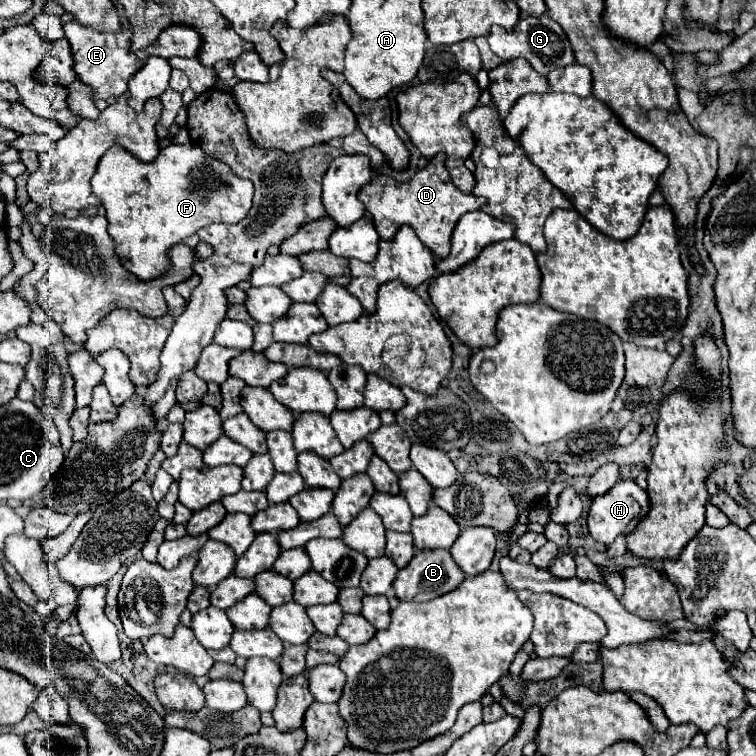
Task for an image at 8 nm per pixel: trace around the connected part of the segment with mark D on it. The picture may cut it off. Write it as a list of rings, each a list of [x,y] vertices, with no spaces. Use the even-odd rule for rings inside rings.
[[[438,154],[428,162],[426,168],[419,169],[410,182],[398,184],[394,178],[378,176],[376,180],[372,180],[372,184],[360,190],[358,200],[366,206],[382,240],[392,240],[398,228],[408,224],[436,258],[446,258],[450,254],[450,236],[456,222],[466,212],[480,210],[482,204],[478,196],[464,194],[452,184],[444,160],[446,156]]]

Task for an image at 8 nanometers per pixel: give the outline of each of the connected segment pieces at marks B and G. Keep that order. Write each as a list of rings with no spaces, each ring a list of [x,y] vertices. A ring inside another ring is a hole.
[[[416,550],[414,558],[408,562],[406,568],[402,568],[394,580],[394,592],[398,600],[408,602],[426,602],[434,600],[450,590],[454,590],[464,580],[464,572],[456,566],[448,550]]]
[[[548,14],[538,16],[538,18],[536,16],[524,16],[524,18],[520,18],[520,22],[516,24],[516,28],[512,32],[506,32],[500,26],[492,26],[492,30],[488,34],[488,44],[490,44],[492,52],[496,56],[500,56],[504,62],[514,60],[514,58],[526,58],[532,64],[532,68],[540,74],[548,74],[554,68],[568,66],[568,64],[576,62],[568,36],[560,28],[560,24],[554,22]]]

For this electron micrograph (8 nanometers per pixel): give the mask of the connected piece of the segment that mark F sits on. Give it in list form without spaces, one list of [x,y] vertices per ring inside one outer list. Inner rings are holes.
[[[190,142],[184,146],[170,144],[162,148],[158,158],[150,164],[138,160],[120,146],[112,146],[98,162],[98,170],[92,178],[92,194],[98,196],[106,208],[108,232],[116,244],[118,256],[124,260],[124,266],[140,280],[152,280],[172,270],[168,252],[174,244],[180,244],[184,238],[214,222],[240,222],[252,206],[254,186],[250,180],[236,176],[228,164],[210,158],[198,144]]]

